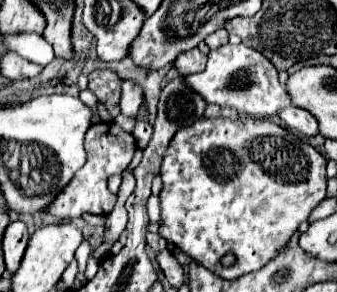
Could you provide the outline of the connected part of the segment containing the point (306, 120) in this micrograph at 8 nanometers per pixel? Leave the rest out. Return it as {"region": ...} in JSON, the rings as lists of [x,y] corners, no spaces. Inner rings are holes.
{"region":[[[289,106],[285,112],[279,112],[279,118],[285,122],[287,128],[297,130],[297,132],[305,134],[307,138],[313,138],[313,136],[319,134],[319,126],[317,126],[315,118],[307,110]]]}

